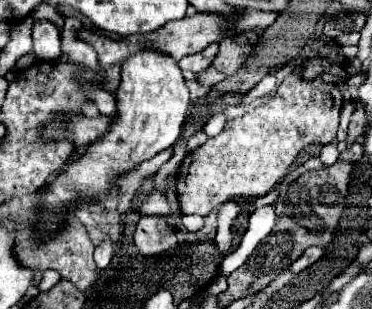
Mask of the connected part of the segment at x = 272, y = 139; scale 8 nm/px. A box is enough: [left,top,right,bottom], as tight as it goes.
[176,74,342,216]

